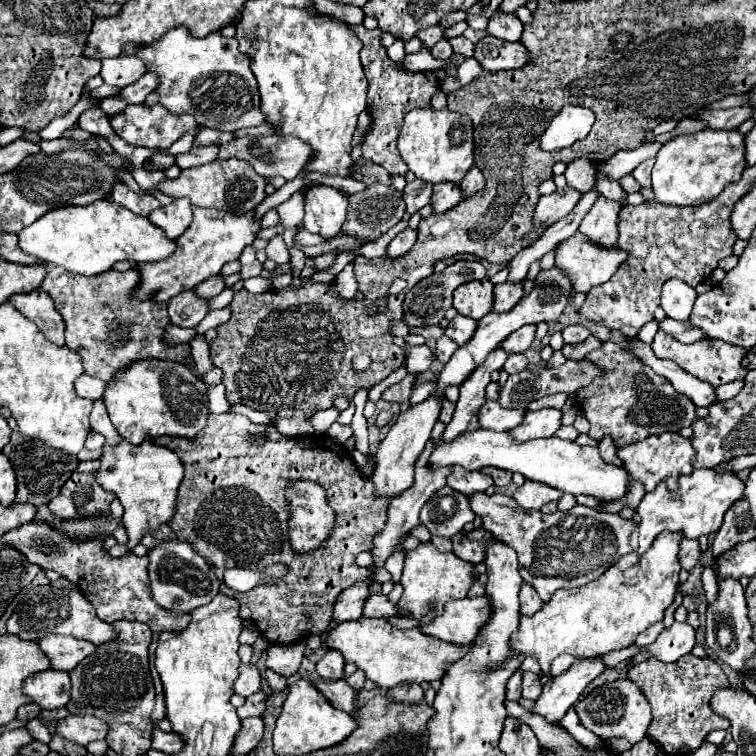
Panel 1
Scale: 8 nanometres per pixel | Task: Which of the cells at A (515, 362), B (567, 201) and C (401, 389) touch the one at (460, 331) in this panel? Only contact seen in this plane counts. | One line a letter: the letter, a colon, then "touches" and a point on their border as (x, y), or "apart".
A: apart
B: apart
C: apart

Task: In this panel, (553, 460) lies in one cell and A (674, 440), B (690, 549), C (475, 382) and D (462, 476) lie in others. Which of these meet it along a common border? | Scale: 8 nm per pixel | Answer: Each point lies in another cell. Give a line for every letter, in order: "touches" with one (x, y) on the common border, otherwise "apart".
A: touches (626, 470)
B: apart
C: touches (455, 437)
D: touches (467, 469)

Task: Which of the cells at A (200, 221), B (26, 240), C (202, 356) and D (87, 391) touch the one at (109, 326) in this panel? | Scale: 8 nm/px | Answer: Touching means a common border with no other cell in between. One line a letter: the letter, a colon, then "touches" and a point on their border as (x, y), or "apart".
A: touches (146, 300)
B: touches (79, 273)
C: touches (191, 356)
D: touches (95, 377)

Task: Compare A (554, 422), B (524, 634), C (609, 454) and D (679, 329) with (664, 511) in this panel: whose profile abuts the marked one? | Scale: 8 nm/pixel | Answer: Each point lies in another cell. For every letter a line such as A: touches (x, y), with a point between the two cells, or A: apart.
A: apart
B: touches (658, 535)
C: apart
D: apart

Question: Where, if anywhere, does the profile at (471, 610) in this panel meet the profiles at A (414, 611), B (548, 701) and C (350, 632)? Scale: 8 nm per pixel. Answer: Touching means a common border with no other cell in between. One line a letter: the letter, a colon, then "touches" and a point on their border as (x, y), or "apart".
A: touches (443, 611)
B: apart
C: touches (432, 635)

